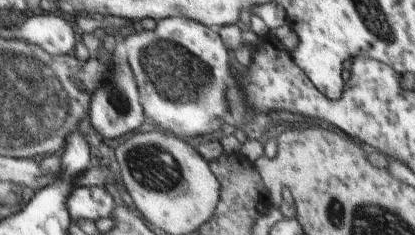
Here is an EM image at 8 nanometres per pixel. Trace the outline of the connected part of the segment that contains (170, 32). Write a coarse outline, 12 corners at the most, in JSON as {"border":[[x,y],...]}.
{"border":[[184,16],[124,38],[153,126],[229,114],[223,39]]}

